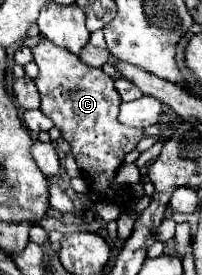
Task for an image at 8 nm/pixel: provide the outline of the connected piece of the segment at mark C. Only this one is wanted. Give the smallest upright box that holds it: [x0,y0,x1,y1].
[33,39,145,209]

